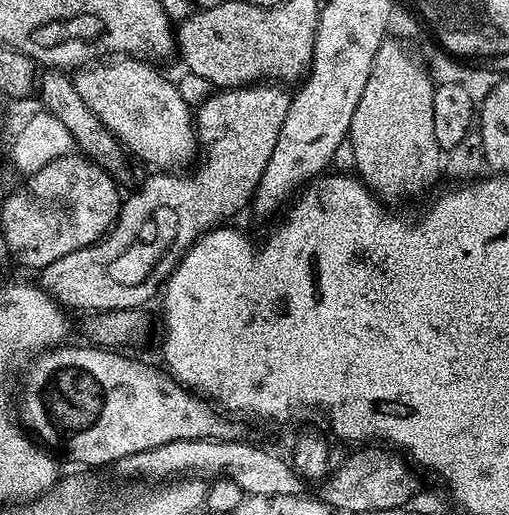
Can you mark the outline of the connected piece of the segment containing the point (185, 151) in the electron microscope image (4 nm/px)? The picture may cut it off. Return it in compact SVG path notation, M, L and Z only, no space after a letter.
M112 57L79 68L72 84L129 156L137 155L152 169L180 169L198 155L194 111L183 93L152 67L142 59Z

